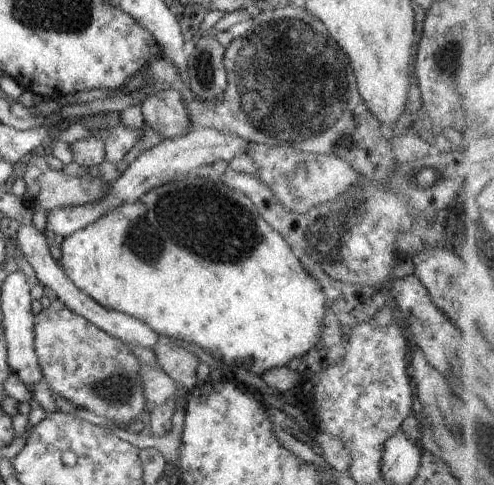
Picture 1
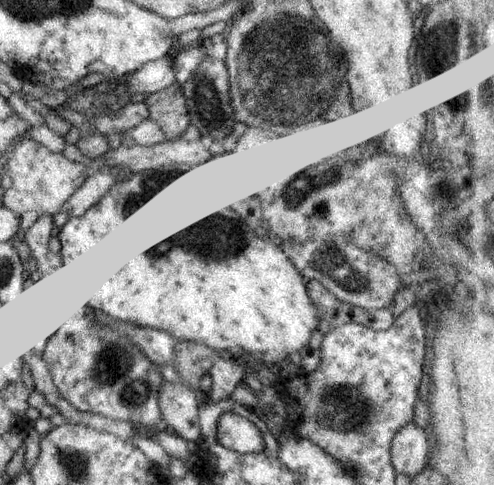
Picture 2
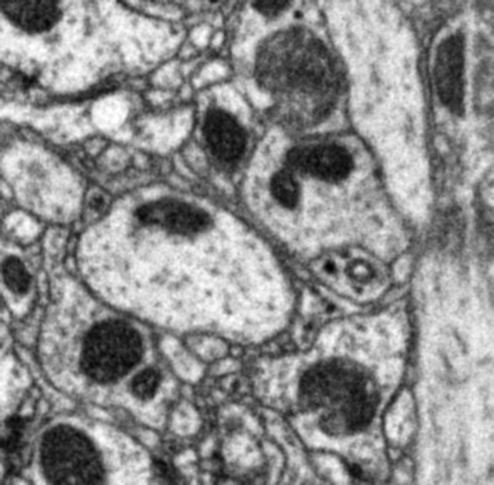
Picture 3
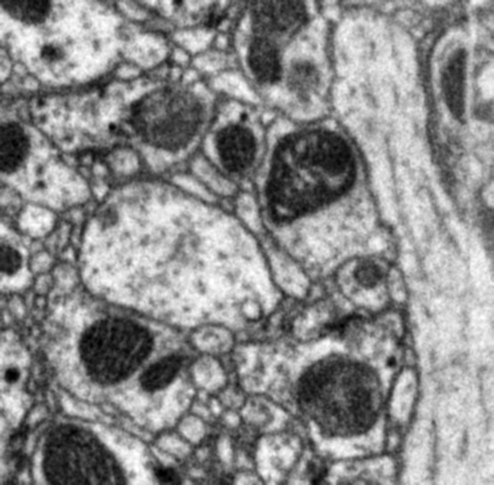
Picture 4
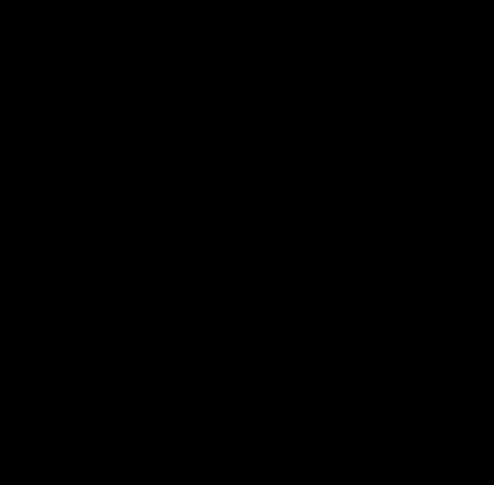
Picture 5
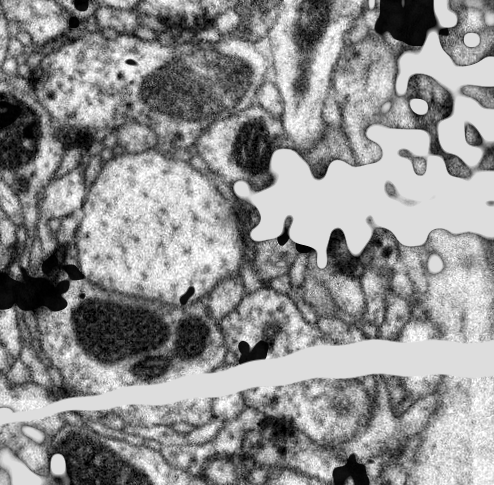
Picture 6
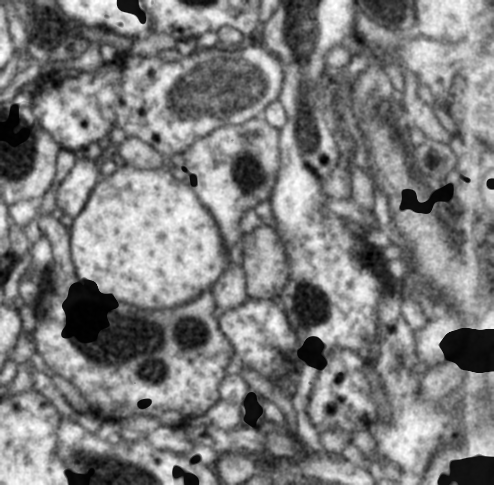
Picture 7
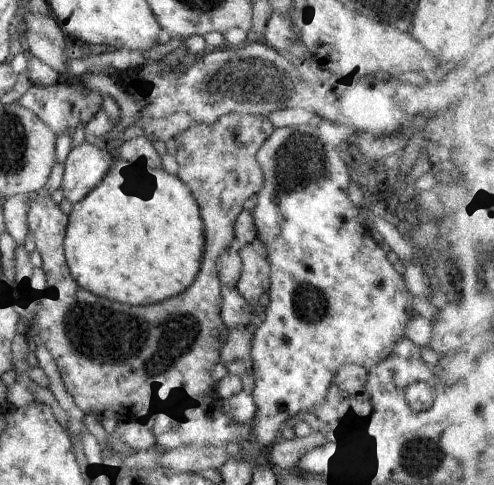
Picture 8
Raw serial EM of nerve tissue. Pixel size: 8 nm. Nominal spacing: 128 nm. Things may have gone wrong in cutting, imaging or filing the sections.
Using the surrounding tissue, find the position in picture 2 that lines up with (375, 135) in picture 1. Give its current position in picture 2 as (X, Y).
(382, 147)

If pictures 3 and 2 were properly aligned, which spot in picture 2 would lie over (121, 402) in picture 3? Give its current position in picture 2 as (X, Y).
(125, 408)

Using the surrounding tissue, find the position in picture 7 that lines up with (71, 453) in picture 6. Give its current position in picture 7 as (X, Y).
(70, 448)

